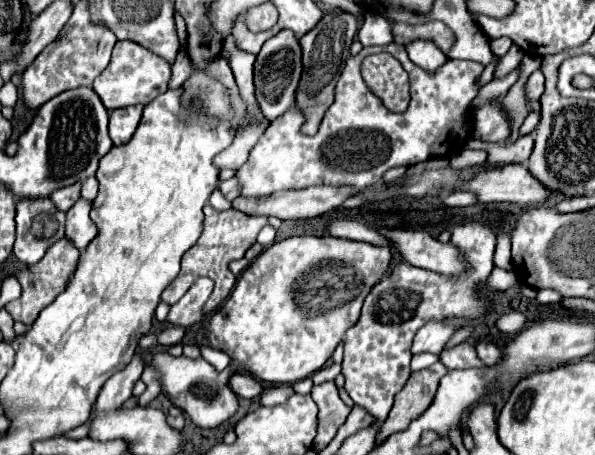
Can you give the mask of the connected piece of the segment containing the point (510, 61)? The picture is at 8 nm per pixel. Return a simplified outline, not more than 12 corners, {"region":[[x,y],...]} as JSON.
{"region":[[512,44],[500,58],[494,78],[508,74],[520,64],[524,52]]}

